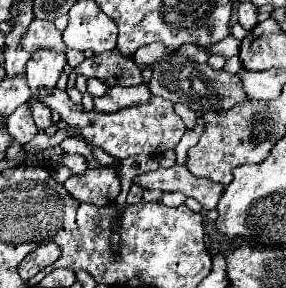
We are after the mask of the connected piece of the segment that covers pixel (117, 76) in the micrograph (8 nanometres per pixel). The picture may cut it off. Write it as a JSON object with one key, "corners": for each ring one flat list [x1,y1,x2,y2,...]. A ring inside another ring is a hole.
{"corners":[[110,50,104,54,94,54,86,58,74,72,86,78,100,78,110,86,136,86,142,84,142,74,136,62,128,56,122,56,118,50]]}

